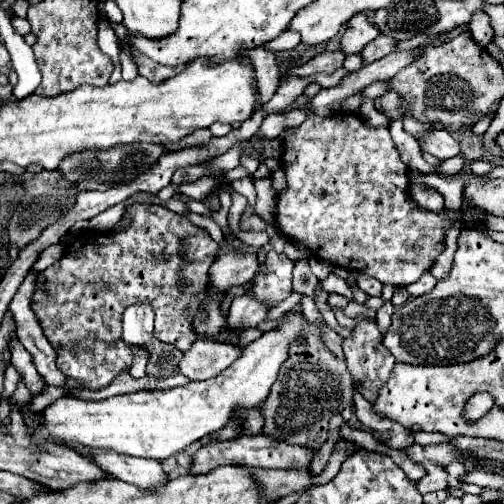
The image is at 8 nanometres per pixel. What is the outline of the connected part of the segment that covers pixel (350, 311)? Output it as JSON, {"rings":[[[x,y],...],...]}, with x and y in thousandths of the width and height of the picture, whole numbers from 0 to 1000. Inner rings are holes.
{"rings":[[[694,595],[681,619],[694,631],[704,631],[712,625],[730,627],[738,633],[744,633],[746,629],[746,617],[726,611],[722,605],[712,605],[704,595]]]}

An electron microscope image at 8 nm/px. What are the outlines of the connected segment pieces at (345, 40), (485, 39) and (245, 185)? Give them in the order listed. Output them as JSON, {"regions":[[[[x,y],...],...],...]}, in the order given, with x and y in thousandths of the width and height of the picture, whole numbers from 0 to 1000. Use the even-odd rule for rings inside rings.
{"regions":[[[[710,24],[702,28],[694,40],[690,40],[690,56],[679,71],[679,99],[683,107],[710,107],[718,103],[718,95],[738,83],[746,71],[750,71],[750,56],[738,52],[738,44],[730,40],[730,32],[722,24]]],[[[944,28],[944,36],[937,36],[937,44],[933,44],[933,63],[937,63],[937,75],[940,75],[956,95],[964,95],[968,83],[976,79],[976,71],[980,71],[968,28]]],[[[496,351],[466,357],[458,361],[458,371],[470,383],[482,387],[490,395],[490,407],[496,411],[500,423],[506,421],[508,379]]]]}

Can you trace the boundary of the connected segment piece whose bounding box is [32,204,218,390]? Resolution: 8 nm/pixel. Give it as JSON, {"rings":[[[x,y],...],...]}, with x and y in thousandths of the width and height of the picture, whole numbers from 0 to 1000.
{"rings":[[[262,405],[246,421],[242,440],[250,440],[250,448],[226,460],[183,456],[151,468],[151,480],[135,488],[131,504],[111,524],[75,544],[63,587],[63,615],[87,655],[87,667],[115,702],[111,726],[119,726],[119,738],[163,758],[163,766],[175,774],[210,770],[238,742],[238,734],[250,734],[262,722],[254,683],[242,675],[242,619],[258,603],[302,603],[310,619],[306,667],[333,683],[361,675],[361,698],[377,690],[377,683],[393,671],[393,663],[381,655],[381,627],[405,591],[413,528],[421,524],[421,512],[433,496],[433,484],[405,452],[385,448],[369,429],[357,429],[313,405]]]}

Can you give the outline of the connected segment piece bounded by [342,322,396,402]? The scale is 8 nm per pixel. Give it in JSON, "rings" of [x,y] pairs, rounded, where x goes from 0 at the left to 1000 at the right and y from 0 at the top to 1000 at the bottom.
{"rings":[[[742,639],[702,647],[698,671],[687,671],[679,690],[706,774],[738,798],[738,790],[746,790],[746,774],[762,766],[786,722],[778,702],[770,702],[754,679],[750,647]]]}

